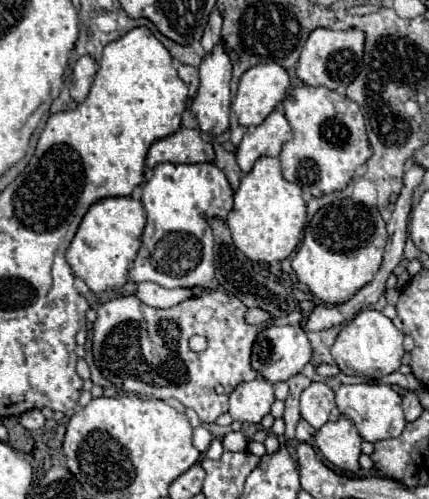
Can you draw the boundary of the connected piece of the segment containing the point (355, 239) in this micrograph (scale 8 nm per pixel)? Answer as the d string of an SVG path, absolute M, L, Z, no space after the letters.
M341 200L339 204L323 206L307 224L303 244L299 252L295 254L291 266L299 278L299 282L307 284L309 290L325 304L343 304L349 300L357 290L361 290L365 284L373 280L381 266L383 258L383 248L387 242L387 230L385 230L385 220L381 218L381 212L375 206L365 206L349 200Z

